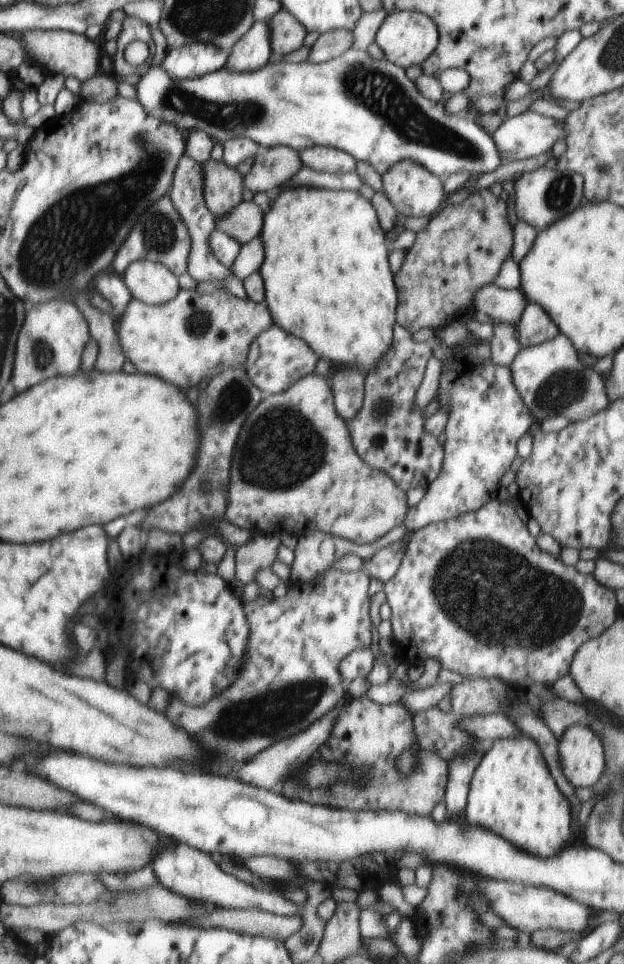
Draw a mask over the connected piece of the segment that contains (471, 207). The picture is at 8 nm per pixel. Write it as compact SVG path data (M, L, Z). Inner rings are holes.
M488 188L474 191L459 204L444 206L437 217L432 218L423 230L417 232L413 246L407 250L405 262L402 262L402 267L394 276L398 286L398 324L414 333L422 328L440 330L448 322L455 321L462 310L470 309L476 292L494 282L502 264L510 256L510 250L512 228L506 218L506 204Z

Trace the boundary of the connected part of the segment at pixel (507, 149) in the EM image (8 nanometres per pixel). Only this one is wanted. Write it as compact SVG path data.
M527 111L508 120L504 120L498 130L492 134L495 144L502 153L502 160L513 162L532 158L535 160L540 155L551 153L558 140L566 140L564 123L556 118L548 117L533 111Z

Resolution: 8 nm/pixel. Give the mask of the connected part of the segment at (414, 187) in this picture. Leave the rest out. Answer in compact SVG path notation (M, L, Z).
M402 160L402 162L394 164L382 176L382 191L392 202L398 215L403 218L408 216L408 208L410 208L410 216L430 216L440 208L440 204L444 200L444 190L442 190L440 178L435 173L428 172L428 168L424 168L424 164L420 164L420 162L416 164L412 160Z

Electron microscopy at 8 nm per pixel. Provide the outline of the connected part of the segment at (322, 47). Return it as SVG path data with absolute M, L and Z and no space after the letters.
M340 28L339 31L327 32L319 37L314 44L310 62L322 64L330 62L355 47L356 32Z

